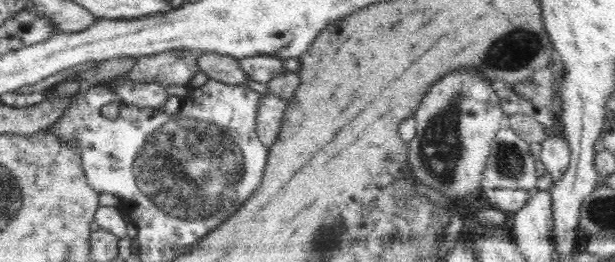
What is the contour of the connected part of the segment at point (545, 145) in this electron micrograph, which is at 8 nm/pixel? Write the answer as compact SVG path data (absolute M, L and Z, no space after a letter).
M559 127L553 130L553 134L550 134L548 138L544 138L540 142L542 148L540 160L544 163L548 174L550 174L552 178L551 182L556 184L558 178L568 168L571 160L571 151Z

